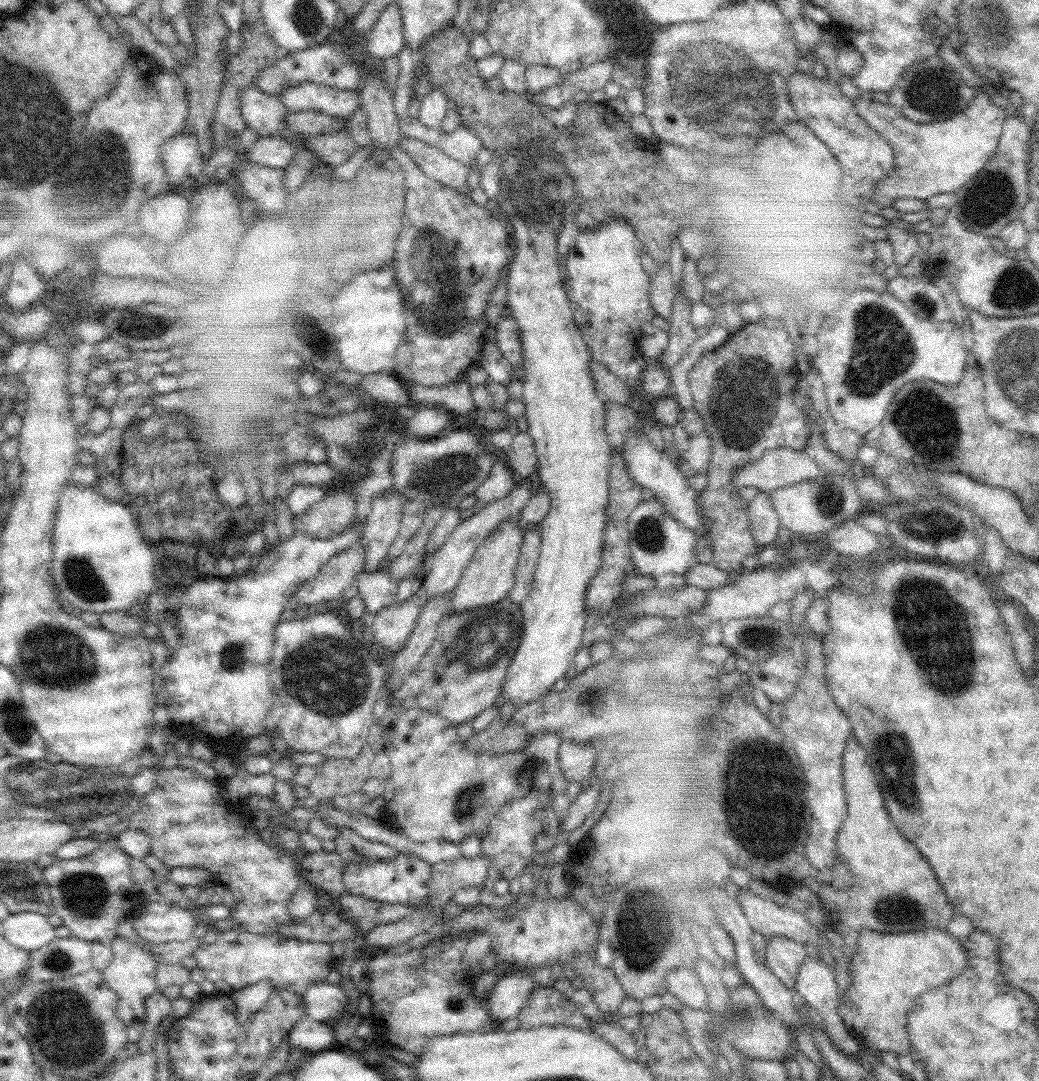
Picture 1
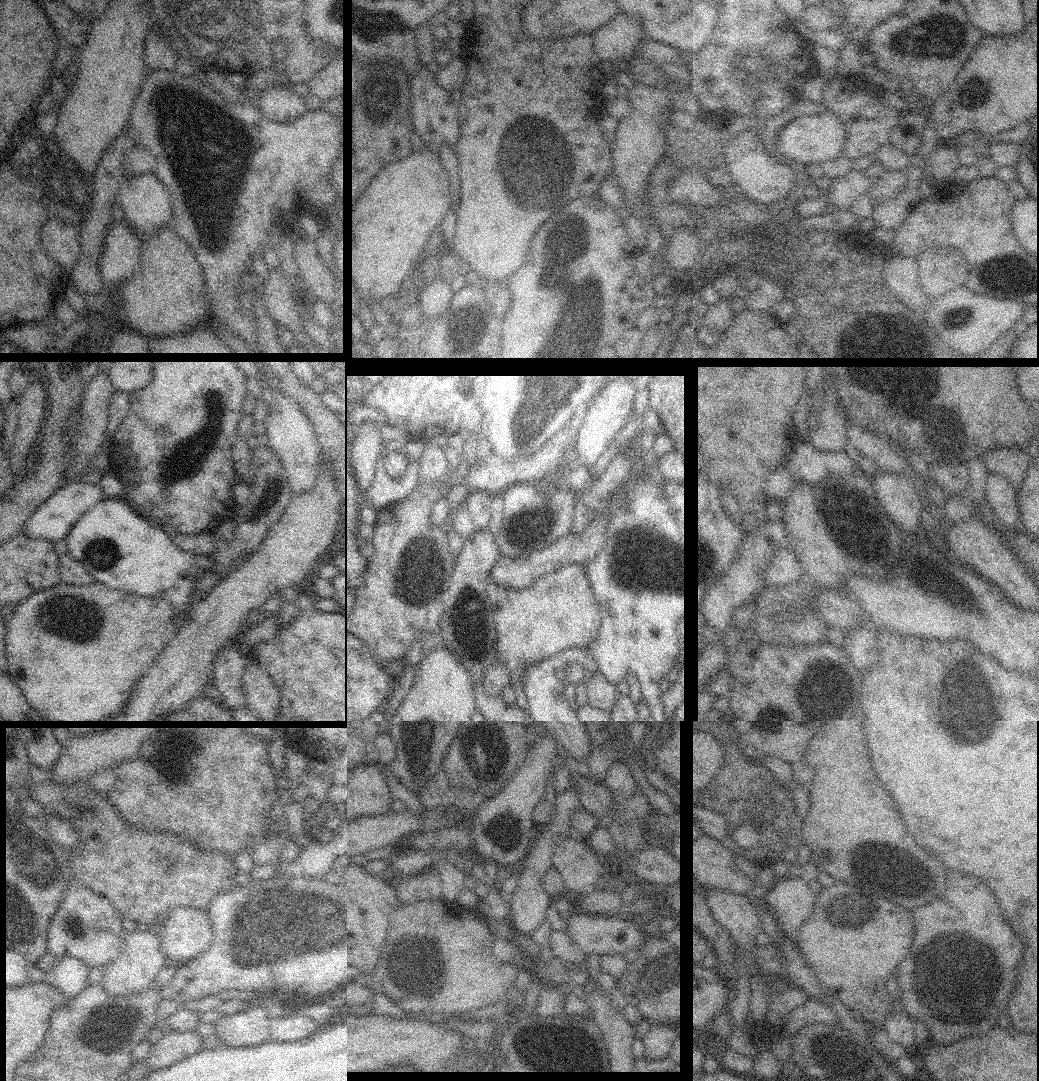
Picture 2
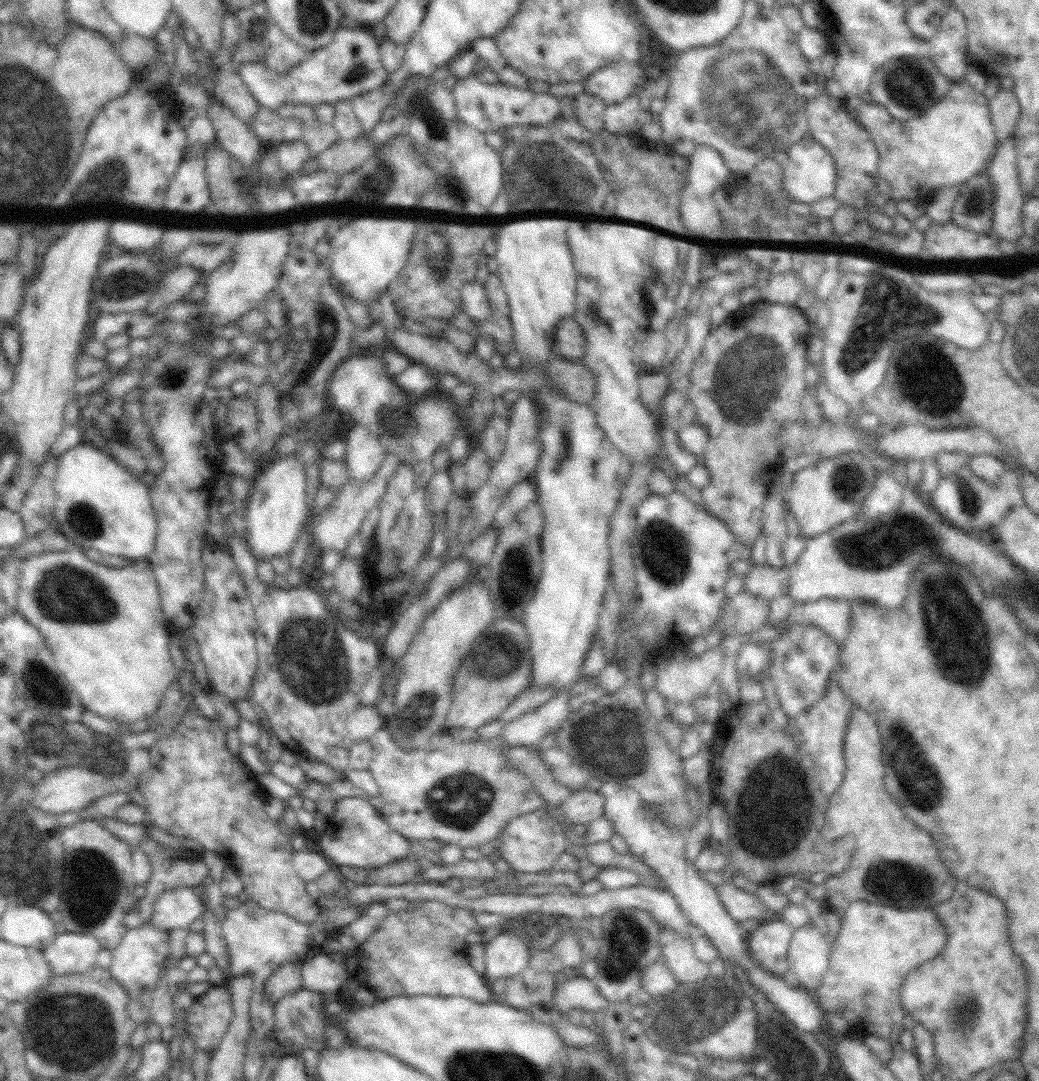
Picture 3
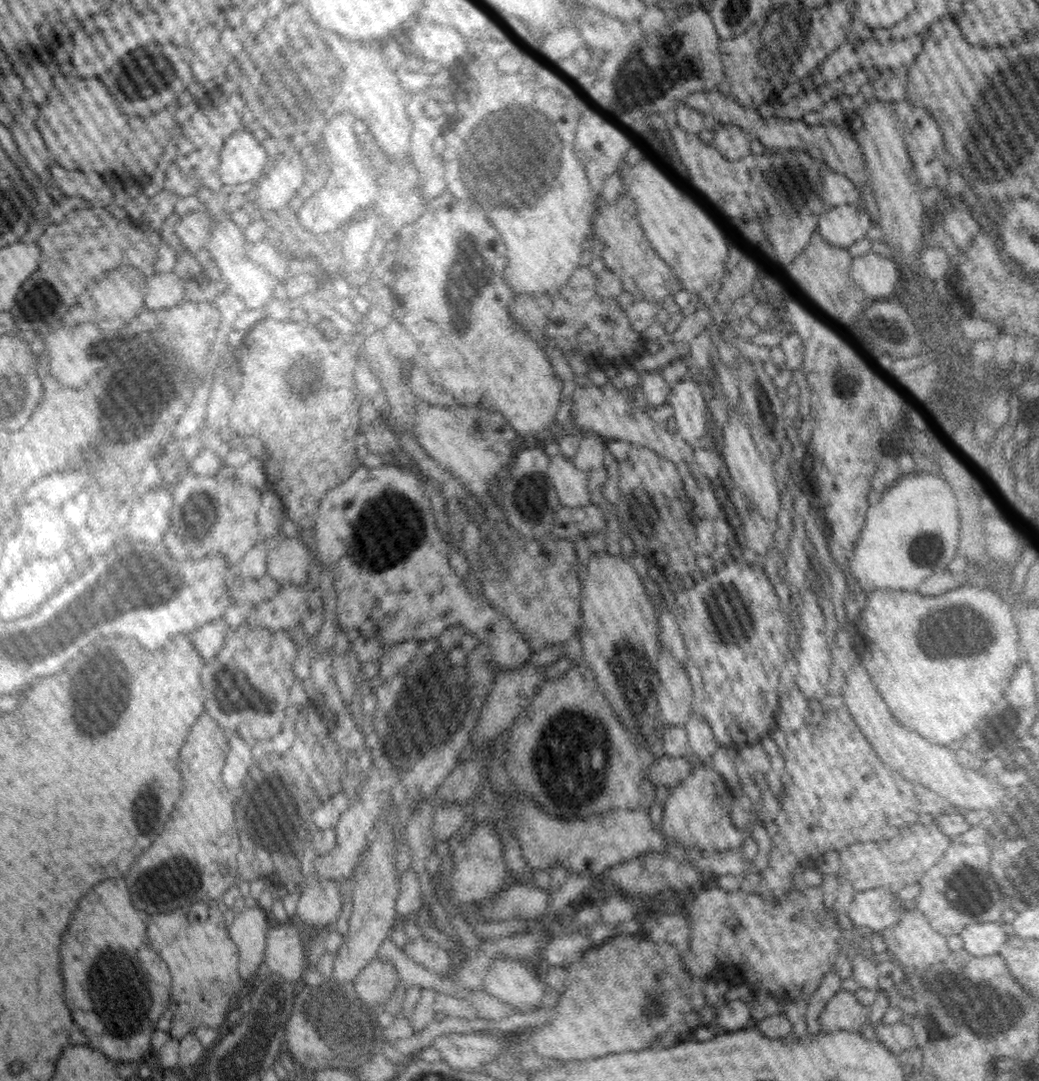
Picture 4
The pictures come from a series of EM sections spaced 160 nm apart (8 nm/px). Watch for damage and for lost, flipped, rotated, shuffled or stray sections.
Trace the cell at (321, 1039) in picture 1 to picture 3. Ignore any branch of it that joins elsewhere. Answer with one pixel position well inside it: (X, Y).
(299, 1015)

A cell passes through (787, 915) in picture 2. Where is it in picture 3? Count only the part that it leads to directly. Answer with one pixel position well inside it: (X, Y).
(810, 957)

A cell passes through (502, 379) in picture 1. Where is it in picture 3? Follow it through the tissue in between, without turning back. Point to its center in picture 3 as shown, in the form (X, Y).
(476, 306)

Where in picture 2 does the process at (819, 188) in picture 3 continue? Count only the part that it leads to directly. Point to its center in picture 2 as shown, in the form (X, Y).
(812, 138)

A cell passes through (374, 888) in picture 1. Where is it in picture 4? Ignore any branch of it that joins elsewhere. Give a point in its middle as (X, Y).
(699, 816)

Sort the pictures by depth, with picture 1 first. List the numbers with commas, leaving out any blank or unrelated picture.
1, 3, 4, 2

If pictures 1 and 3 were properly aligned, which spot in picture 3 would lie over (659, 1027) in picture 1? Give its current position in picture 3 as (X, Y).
(647, 1035)

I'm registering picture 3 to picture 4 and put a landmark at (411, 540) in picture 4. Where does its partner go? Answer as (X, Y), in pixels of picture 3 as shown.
(647, 565)

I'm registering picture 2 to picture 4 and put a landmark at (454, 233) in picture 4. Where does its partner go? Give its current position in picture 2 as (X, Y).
(585, 240)

